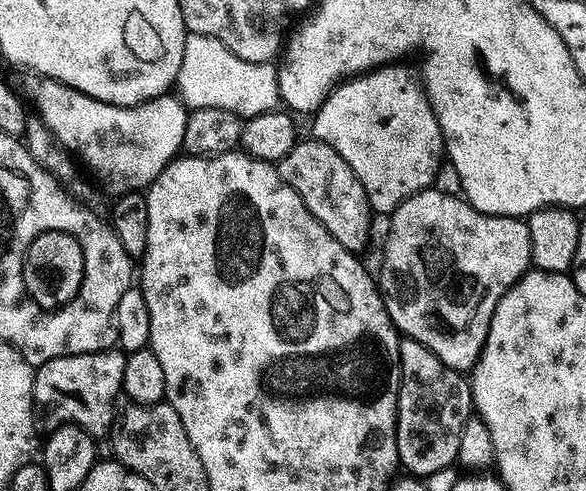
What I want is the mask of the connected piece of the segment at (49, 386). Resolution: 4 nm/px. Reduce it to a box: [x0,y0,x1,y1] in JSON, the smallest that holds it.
[34,349,127,437]

